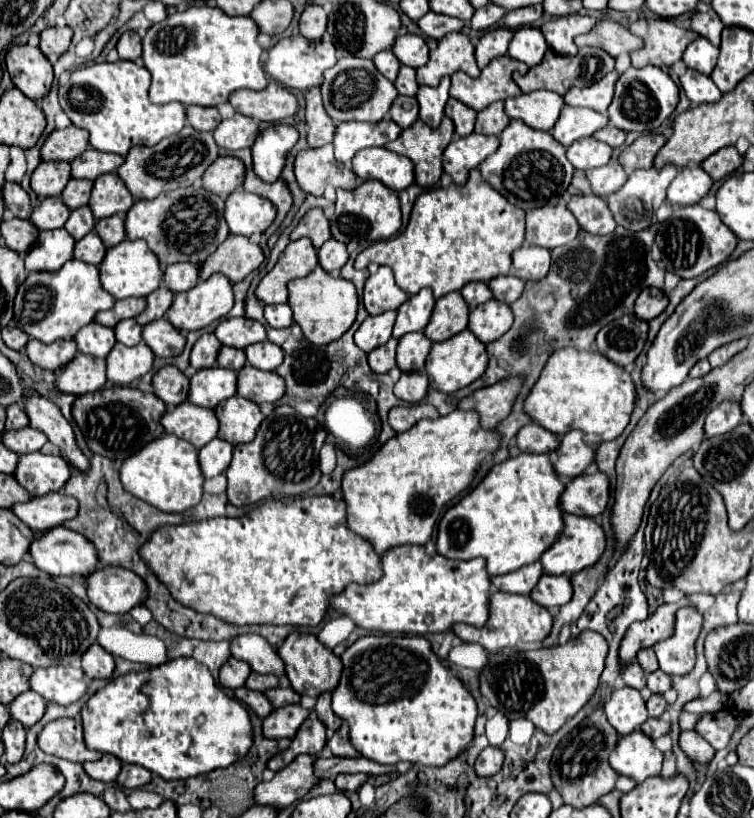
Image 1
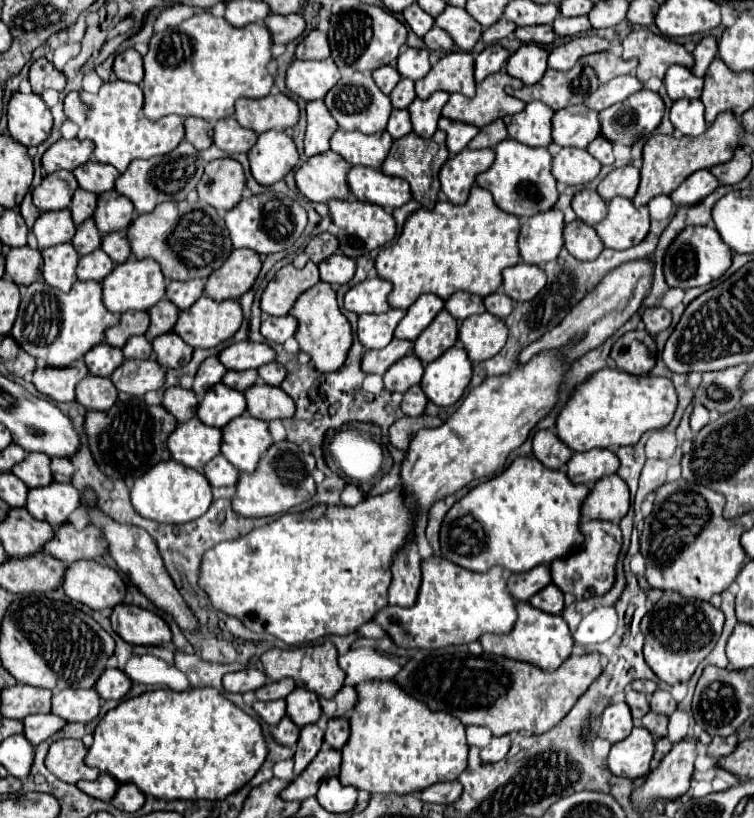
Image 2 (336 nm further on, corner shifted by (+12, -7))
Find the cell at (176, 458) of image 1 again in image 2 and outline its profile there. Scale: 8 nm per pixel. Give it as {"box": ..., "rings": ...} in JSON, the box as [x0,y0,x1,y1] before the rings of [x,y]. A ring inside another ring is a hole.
{"box":[130,460,212,524],"rings":[[[166,460],[158,462],[146,474],[134,480],[130,488],[130,502],[142,518],[162,524],[184,524],[200,518],[208,510],[212,502],[212,490],[204,474],[182,466],[180,462]]]}

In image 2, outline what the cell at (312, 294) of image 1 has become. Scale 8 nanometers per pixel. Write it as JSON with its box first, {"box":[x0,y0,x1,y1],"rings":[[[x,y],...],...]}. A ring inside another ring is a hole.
{"box":[290,282,352,372],"rings":[[[318,282],[308,292],[300,294],[290,314],[298,320],[298,330],[294,338],[298,340],[300,350],[310,356],[314,368],[318,372],[336,372],[344,364],[344,358],[352,344],[352,328],[350,328],[348,318],[338,308],[336,292],[332,290],[332,286]]]}

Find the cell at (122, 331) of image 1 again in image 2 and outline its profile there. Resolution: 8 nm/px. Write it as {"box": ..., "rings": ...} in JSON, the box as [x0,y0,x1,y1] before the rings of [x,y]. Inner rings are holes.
{"box":[122,336,152,360],"rings":[[[132,336],[124,344],[122,352],[124,352],[124,358],[140,358],[140,360],[146,360],[146,358],[152,358],[152,344],[144,336]]]}

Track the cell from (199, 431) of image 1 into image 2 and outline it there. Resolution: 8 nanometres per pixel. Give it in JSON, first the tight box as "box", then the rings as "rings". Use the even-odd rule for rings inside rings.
{"box":[168,418,220,468],"rings":[[[198,418],[180,422],[168,436],[168,450],[172,458],[184,466],[204,468],[216,454],[220,454],[220,430],[206,426]]]}

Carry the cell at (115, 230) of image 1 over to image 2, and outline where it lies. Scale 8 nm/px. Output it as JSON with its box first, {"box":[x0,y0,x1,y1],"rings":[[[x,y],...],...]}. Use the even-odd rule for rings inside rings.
{"box":[102,230,130,264],"rings":[[[126,230],[106,234],[102,238],[102,250],[112,258],[114,264],[126,262],[130,258],[130,244],[128,244],[128,238],[126,238]]]}

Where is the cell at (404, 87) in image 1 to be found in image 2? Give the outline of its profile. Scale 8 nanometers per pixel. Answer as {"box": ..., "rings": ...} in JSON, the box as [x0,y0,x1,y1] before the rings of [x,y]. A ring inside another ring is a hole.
{"box":[390,78,416,108],"rings":[[[402,78],[396,84],[396,90],[390,92],[390,100],[392,100],[394,108],[408,108],[414,98],[416,98],[416,94],[414,94],[414,82],[408,80],[408,78]]]}

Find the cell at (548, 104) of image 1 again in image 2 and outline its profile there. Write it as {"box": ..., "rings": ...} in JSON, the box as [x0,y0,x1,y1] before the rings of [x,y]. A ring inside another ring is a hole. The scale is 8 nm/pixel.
{"box":[504,102,554,148],"rings":[[[530,102],[522,112],[504,116],[508,136],[532,148],[548,146],[552,142],[550,138],[552,114],[554,112],[548,110],[548,106],[544,106],[542,102]]]}

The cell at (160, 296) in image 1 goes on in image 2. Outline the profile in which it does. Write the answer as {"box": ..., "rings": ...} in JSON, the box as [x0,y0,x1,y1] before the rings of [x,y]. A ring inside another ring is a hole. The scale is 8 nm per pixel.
{"box":[144,298,178,340],"rings":[[[166,298],[160,300],[156,306],[152,306],[152,310],[148,310],[148,314],[150,314],[150,328],[144,334],[148,340],[170,332],[178,320],[178,308]]]}

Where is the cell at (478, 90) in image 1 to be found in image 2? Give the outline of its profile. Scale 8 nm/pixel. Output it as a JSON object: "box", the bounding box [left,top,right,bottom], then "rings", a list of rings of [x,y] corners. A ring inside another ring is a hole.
{"box":[442,70,526,128],"rings":[[[506,70],[490,74],[482,82],[476,84],[476,94],[472,98],[468,98],[464,94],[450,94],[450,100],[442,108],[442,116],[450,118],[450,120],[458,120],[458,122],[466,122],[466,124],[482,128],[482,126],[486,126],[488,122],[492,122],[496,118],[504,118],[508,114],[516,114],[516,112],[524,110],[526,104],[520,102],[520,100],[516,100],[516,98],[512,98],[510,94],[506,94],[506,86],[522,88],[522,82],[516,80],[516,78],[512,78],[510,74],[506,74]]]}

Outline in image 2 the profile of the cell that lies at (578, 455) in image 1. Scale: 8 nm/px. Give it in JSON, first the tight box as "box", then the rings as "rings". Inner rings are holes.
{"box":[566,448,620,486],"rings":[[[592,448],[588,452],[574,452],[566,464],[566,474],[576,484],[594,486],[602,476],[610,476],[618,470],[620,462],[614,452]]]}

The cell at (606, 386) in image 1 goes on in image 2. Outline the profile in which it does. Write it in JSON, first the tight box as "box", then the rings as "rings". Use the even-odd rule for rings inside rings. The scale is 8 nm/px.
{"box":[556,368,676,452],"rings":[[[602,368],[588,376],[588,380],[574,386],[570,398],[556,418],[556,436],[574,452],[590,448],[620,448],[640,440],[640,436],[654,428],[664,428],[676,410],[676,392],[668,378],[634,376],[618,368]]]}

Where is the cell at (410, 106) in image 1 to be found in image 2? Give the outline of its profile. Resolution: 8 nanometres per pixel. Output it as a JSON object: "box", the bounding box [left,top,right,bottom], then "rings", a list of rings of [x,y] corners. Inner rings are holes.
{"box":[386,110,412,138],"rings":[[[392,110],[386,130],[390,132],[392,138],[400,138],[400,136],[412,132],[412,124],[410,124],[410,114],[408,114],[408,110]]]}

